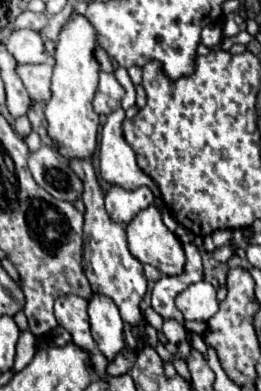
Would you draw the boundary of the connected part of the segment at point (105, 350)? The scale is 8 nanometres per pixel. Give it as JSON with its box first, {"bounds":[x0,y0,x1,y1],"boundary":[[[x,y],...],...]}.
{"bounds":[88,292,124,360],"boundary":[[[92,292],[92,296],[88,298],[88,318],[98,348],[108,360],[112,360],[114,354],[124,348],[124,336],[122,336],[124,322],[118,314],[116,304],[108,296]]]}

